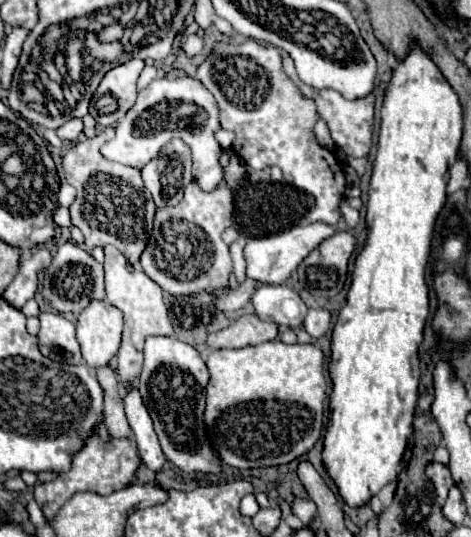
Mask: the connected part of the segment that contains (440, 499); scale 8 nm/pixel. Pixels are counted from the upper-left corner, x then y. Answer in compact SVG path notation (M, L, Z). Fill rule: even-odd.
M429 463L427 475L429 475L429 479L435 483L435 502L443 506L447 498L447 491L449 491L449 487L453 485L453 479L451 479L451 475L449 475L449 469L443 467L443 465L439 465L439 463Z

